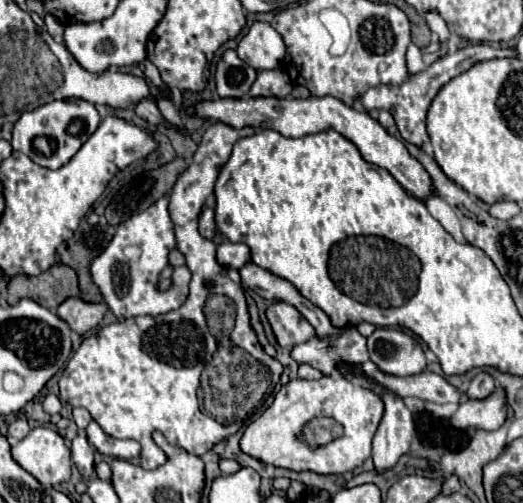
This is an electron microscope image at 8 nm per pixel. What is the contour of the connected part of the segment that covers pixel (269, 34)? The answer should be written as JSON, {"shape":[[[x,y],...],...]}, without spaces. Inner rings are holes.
{"shape":[[[253,23],[237,45],[237,55],[253,69],[277,69],[285,57],[285,43],[269,23]]]}

